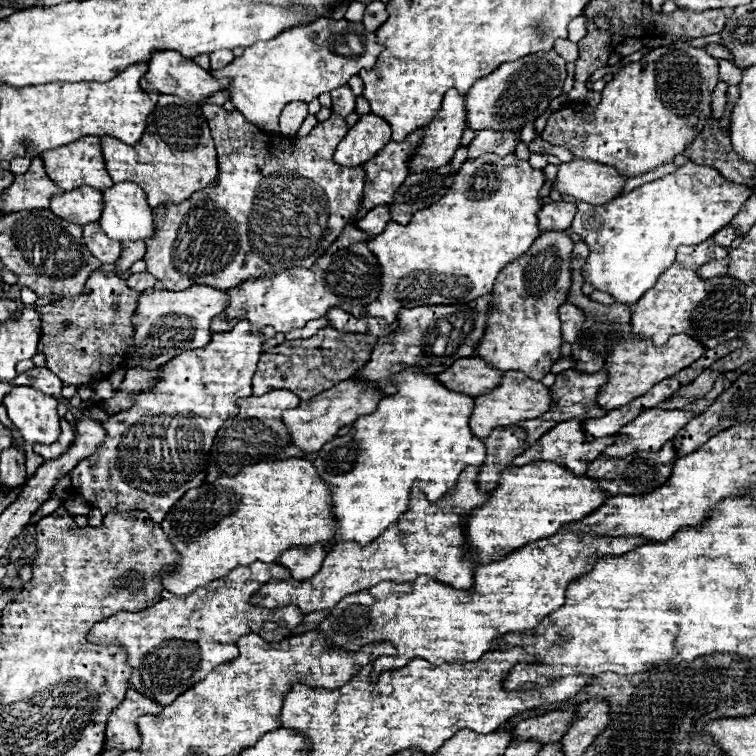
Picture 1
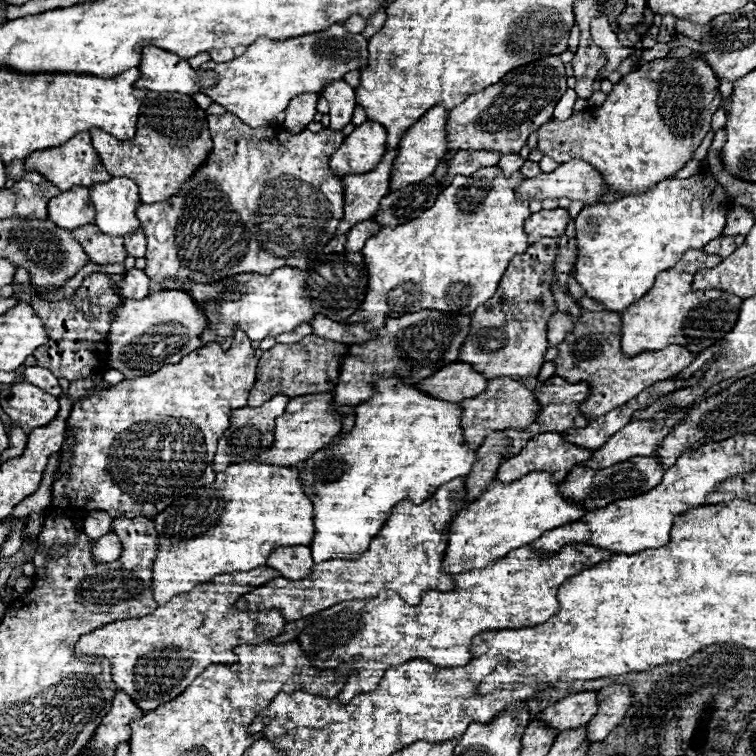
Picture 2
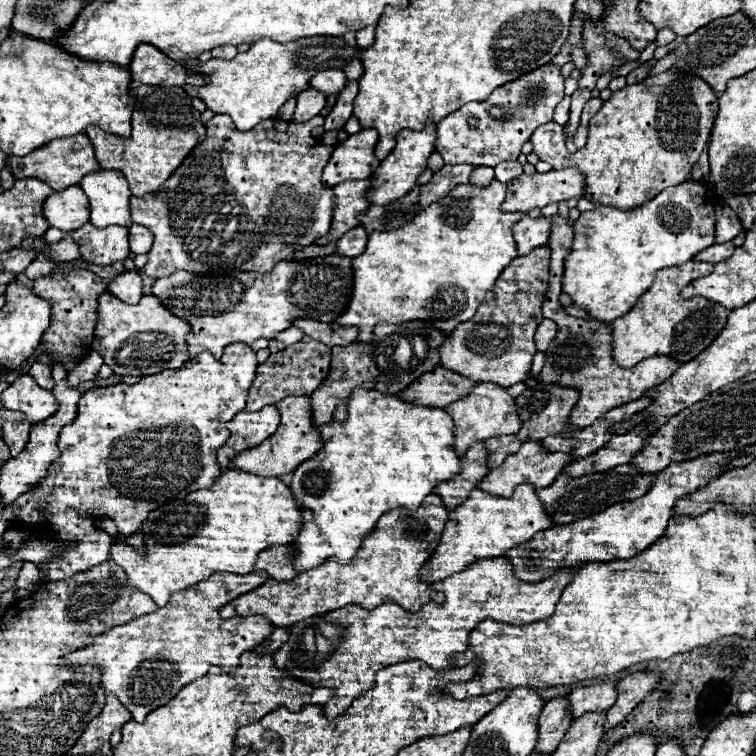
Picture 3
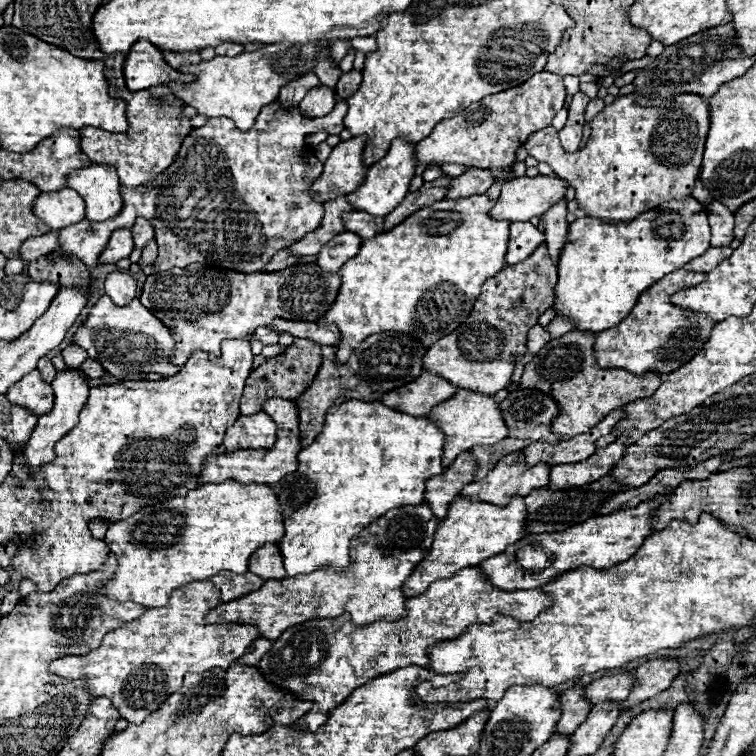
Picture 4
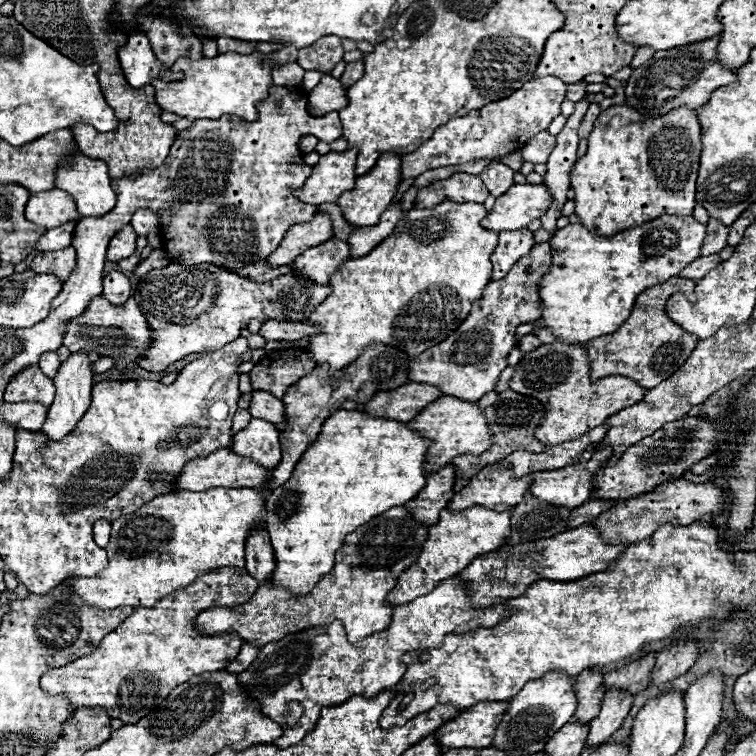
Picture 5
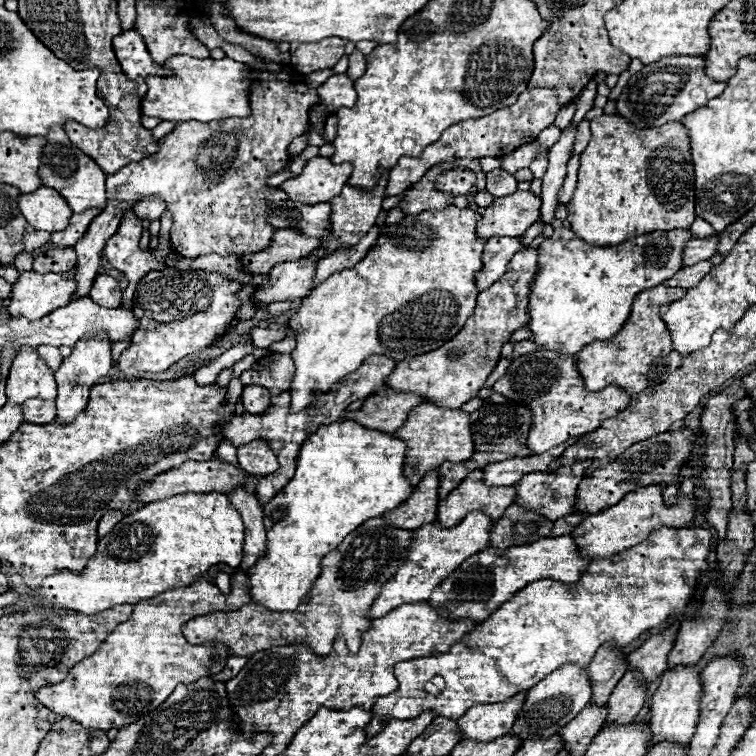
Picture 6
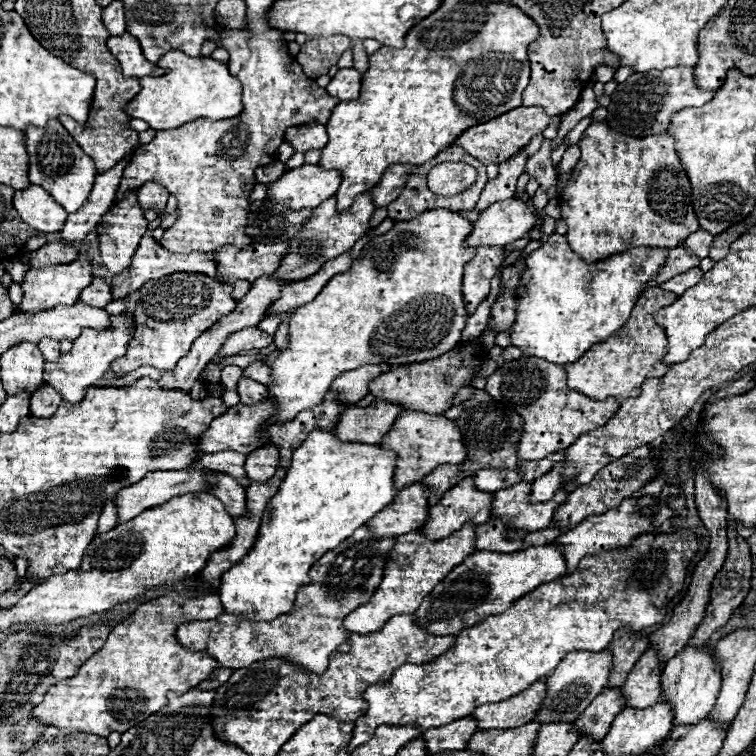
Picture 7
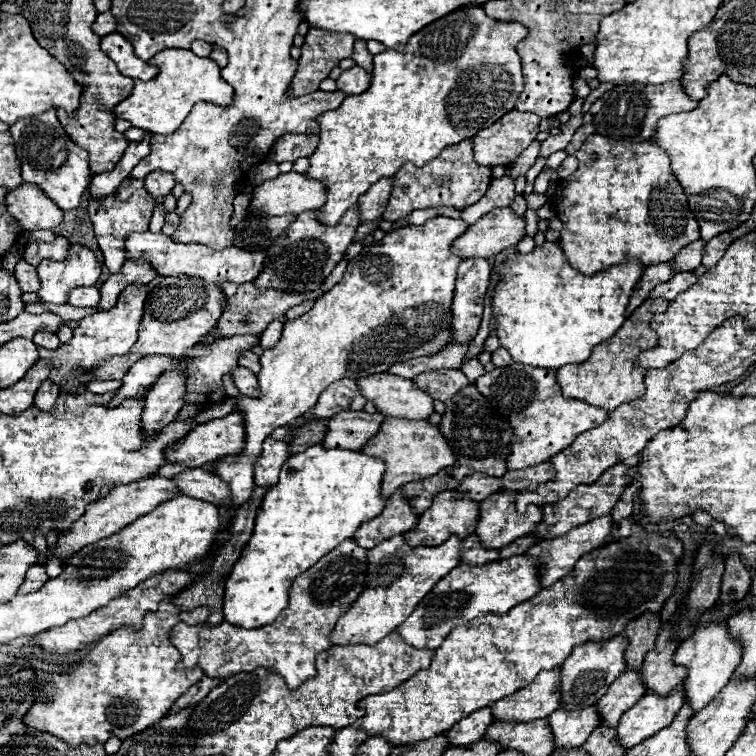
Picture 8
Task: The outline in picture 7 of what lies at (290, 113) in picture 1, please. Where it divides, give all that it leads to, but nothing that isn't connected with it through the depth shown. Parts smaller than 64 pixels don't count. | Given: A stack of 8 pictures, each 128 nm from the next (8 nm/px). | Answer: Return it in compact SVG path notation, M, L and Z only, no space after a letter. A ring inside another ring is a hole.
M342 68L330 80L326 90L330 96L336 96L340 100L354 100L360 94L360 82L362 74L358 74L354 68ZM304 124L288 128L284 134L284 140L292 144L294 152L308 152L308 150L320 150L328 142L328 134L324 126L316 124Z

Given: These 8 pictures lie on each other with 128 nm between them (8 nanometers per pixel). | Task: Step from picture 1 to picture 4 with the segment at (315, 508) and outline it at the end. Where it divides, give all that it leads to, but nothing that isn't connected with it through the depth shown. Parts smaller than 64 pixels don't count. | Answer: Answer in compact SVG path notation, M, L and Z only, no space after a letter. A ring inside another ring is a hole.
M226 480L222 484L198 486L186 496L176 496L166 502L144 506L134 516L110 524L104 542L116 554L118 570L104 586L98 588L98 594L120 602L132 600L144 608L166 606L170 592L182 588L184 584L206 580L222 570L232 570L236 574L248 572L250 554L266 542L280 540L282 532L284 528L280 506L274 490L266 484L240 484L234 480Z

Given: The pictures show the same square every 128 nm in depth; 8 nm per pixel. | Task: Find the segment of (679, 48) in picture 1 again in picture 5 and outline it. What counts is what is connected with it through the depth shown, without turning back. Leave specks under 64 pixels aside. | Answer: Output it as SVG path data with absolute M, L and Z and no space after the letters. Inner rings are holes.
M626 104L610 106L596 118L588 138L588 152L570 172L570 182L576 190L574 214L580 224L596 236L614 236L616 232L638 228L662 214L690 216L696 204L694 192L700 150L700 124L696 112L690 112L688 108L678 108L678 112L668 112L656 120L642 120L642 116ZM540 132L538 136L534 136L534 140L528 140L522 146L522 160L532 164L546 164L552 148L554 148L552 136L548 132Z

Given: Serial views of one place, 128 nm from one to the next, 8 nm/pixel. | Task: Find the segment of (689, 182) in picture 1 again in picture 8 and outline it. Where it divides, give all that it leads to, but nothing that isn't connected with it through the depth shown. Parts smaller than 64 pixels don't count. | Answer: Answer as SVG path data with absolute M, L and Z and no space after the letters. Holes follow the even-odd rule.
M544 242L542 246L536 246L528 254L520 252L510 254L498 266L494 294L492 294L492 316L496 320L494 326L500 346L510 352L514 362L536 368L558 370L566 364L586 362L590 358L592 348L614 336L622 326L622 322L626 320L624 312L630 294L634 290L634 284L642 276L642 270L644 266L640 266L638 262L626 262L612 266L604 272L598 272L594 276L584 276L566 262L564 252L556 242Z

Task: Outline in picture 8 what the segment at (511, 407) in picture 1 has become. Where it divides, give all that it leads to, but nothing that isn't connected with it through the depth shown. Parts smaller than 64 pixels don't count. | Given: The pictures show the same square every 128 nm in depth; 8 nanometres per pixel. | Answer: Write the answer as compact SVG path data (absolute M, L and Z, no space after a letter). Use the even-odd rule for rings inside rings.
M386 418L382 422L378 434L374 438L370 438L360 452L366 456L380 458L386 464L386 472L382 476L382 488L380 488L382 498L392 496L400 486L404 486L408 482L430 478L456 462L456 456L452 454L442 432L438 432L438 426L434 426L426 420Z

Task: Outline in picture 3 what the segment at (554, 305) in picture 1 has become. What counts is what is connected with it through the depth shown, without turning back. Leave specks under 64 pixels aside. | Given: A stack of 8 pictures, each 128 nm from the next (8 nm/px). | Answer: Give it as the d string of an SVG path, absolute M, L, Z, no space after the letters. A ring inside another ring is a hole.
M540 246L534 248L528 256L514 258L508 268L498 276L494 288L486 292L478 312L468 320L458 324L450 336L444 340L444 344L438 348L440 354L440 366L454 370L460 376L466 376L474 382L492 382L502 388L510 388L516 382L522 382L530 376L532 368L532 356L536 354L534 346L534 332L538 324L542 322L542 302L548 292L548 280L550 280L550 268L548 268L548 258L550 258L550 248Z

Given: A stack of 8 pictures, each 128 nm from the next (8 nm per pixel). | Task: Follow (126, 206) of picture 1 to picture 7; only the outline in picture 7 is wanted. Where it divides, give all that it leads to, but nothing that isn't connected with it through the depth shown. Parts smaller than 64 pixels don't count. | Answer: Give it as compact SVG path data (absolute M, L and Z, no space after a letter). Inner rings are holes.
M50 118L44 128L24 128L26 136L26 150L30 156L30 168L28 168L28 178L32 184L42 186L52 194L52 198L68 212L76 212L84 206L84 202L90 196L90 190L94 186L96 178L96 168L94 160L82 152L82 148L72 140L72 136L62 128L58 118Z

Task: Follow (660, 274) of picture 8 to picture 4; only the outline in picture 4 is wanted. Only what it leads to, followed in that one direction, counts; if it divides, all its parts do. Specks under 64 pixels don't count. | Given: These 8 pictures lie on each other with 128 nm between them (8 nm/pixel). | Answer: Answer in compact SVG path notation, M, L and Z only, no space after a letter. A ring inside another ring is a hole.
M712 202L712 204L708 206L708 220L710 220L710 230L712 230L710 246L712 246L712 248L728 246L728 244L734 240L734 234L732 234L734 214L730 214L724 204Z

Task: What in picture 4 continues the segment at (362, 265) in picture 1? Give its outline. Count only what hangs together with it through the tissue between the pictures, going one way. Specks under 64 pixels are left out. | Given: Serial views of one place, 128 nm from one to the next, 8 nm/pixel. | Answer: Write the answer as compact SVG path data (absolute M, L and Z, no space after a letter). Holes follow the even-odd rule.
M310 262L310 264L298 264L290 266L282 272L274 274L250 274L242 276L238 272L226 272L226 270L210 270L206 264L192 264L186 268L172 268L166 272L154 272L146 278L140 302L154 312L158 320L166 328L170 328L174 336L174 350L172 350L172 364L182 366L186 364L186 358L194 350L216 354L220 352L220 342L226 338L242 338L250 332L254 332L260 326L270 324L274 318L284 318L292 322L316 322L336 300L340 290L340 276L338 274L322 274L322 270Z

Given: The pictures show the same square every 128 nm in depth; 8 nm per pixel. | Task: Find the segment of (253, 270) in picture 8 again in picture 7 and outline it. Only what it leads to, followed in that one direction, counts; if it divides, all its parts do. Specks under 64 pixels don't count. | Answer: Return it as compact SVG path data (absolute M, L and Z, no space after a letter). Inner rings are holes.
M288 242L252 244L250 248L218 248L214 250L216 274L220 282L234 284L236 280L254 282L260 276L270 276L278 268Z

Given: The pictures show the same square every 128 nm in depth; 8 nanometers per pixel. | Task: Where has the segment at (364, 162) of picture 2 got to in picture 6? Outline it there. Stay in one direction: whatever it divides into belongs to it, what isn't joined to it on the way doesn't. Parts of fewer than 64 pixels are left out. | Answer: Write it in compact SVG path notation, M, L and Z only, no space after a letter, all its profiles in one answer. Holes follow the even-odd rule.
M312 158L306 168L296 176L280 184L288 198L298 204L320 204L340 194L342 186L352 174L352 164L332 164L330 158Z

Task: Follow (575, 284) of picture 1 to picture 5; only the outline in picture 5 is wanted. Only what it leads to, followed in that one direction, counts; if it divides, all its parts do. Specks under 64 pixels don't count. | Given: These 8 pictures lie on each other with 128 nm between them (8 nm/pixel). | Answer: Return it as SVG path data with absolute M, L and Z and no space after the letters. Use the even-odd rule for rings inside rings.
M586 100L576 102L574 114L568 118L564 130L556 136L556 148L546 162L548 172L544 176L544 186L550 190L554 200L540 220L542 220L542 228L548 230L550 234L556 232L556 220L560 218L560 210L566 202L566 192L570 188L568 174L572 170L572 164L576 162L576 150L578 150L578 126L580 126L580 120L584 118L586 110L588 110ZM562 342L544 344L534 352L524 354L524 358L514 366L510 388L532 388L534 394L538 394L538 400L544 404L544 418L534 432L534 436L544 446L576 440L622 408L638 404L638 400L642 400L642 396L646 394L644 388L632 384L632 380L624 376L608 376L598 382L590 382L590 360L586 348L578 344L568 346Z

